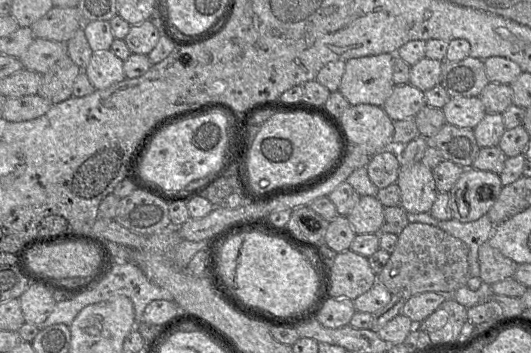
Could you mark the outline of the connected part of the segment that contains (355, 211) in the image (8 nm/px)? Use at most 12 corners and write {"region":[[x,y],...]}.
{"region":[[360,196],[346,216],[356,234],[380,233],[384,206]]}

